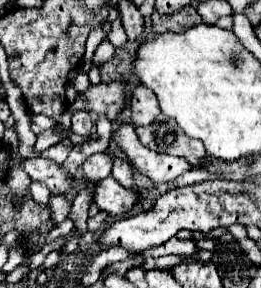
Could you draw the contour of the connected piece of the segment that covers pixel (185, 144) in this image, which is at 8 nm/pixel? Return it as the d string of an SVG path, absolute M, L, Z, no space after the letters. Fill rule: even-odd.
M160 113L154 123L146 127L136 127L138 139L142 145L146 145L152 151L168 153L186 159L192 167L198 167L198 163L204 163L206 151L204 143L198 139L190 139L174 119Z

